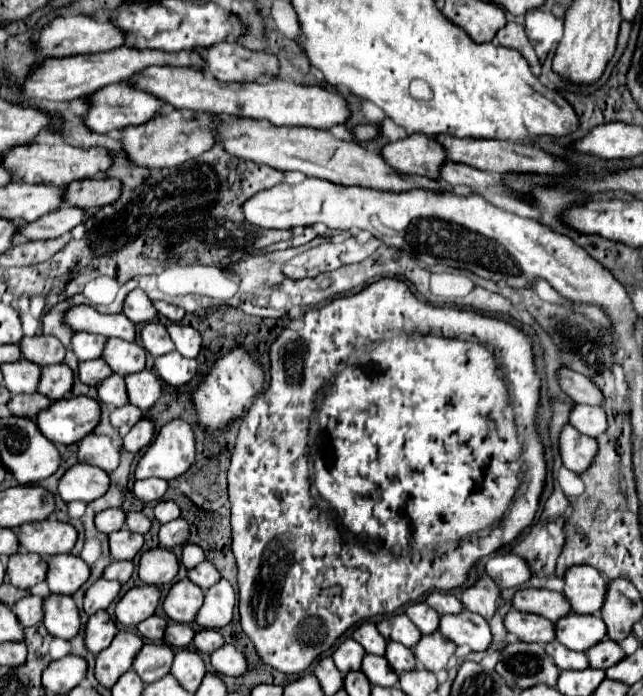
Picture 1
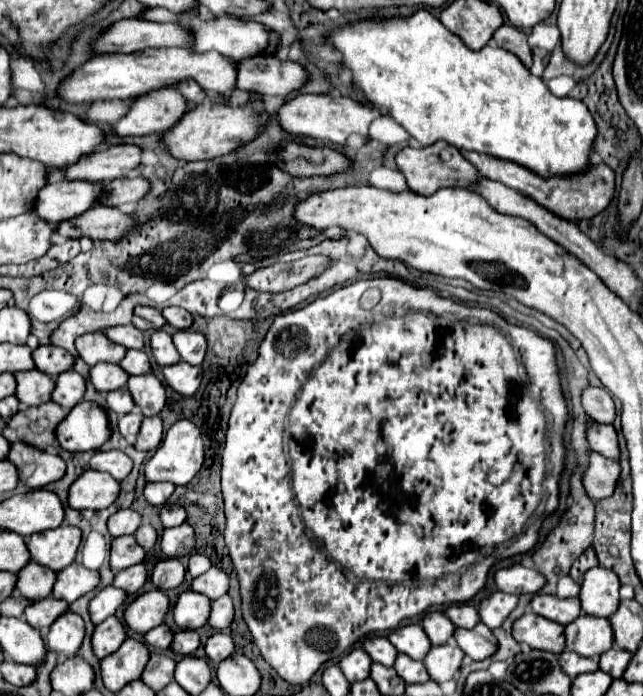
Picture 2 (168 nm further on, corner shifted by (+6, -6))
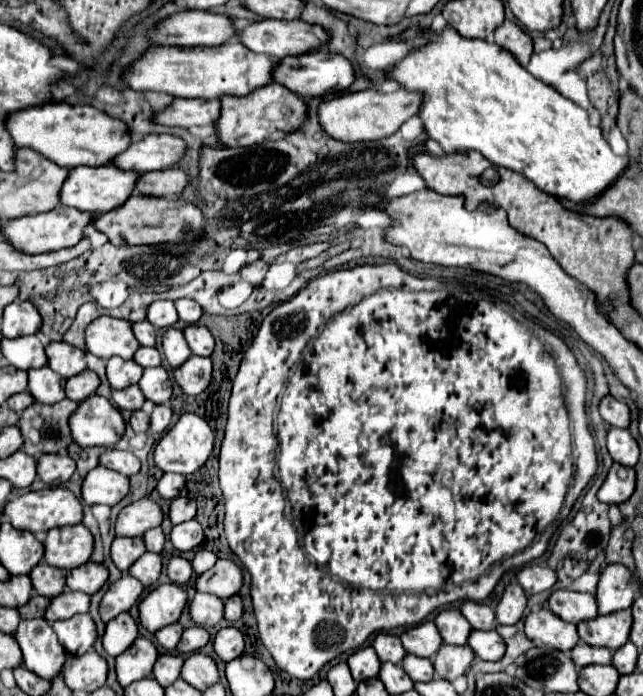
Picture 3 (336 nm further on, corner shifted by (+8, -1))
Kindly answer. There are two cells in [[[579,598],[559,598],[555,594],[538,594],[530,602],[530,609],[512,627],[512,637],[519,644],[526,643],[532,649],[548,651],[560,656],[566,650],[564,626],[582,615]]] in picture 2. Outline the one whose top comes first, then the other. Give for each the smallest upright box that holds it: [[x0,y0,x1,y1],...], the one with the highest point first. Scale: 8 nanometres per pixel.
[[530,594,583,626],[512,609,566,656]]

